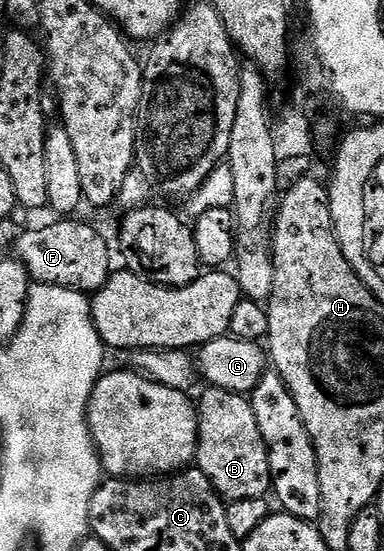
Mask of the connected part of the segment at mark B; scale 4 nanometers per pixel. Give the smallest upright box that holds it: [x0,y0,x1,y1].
[195,386,271,501]

